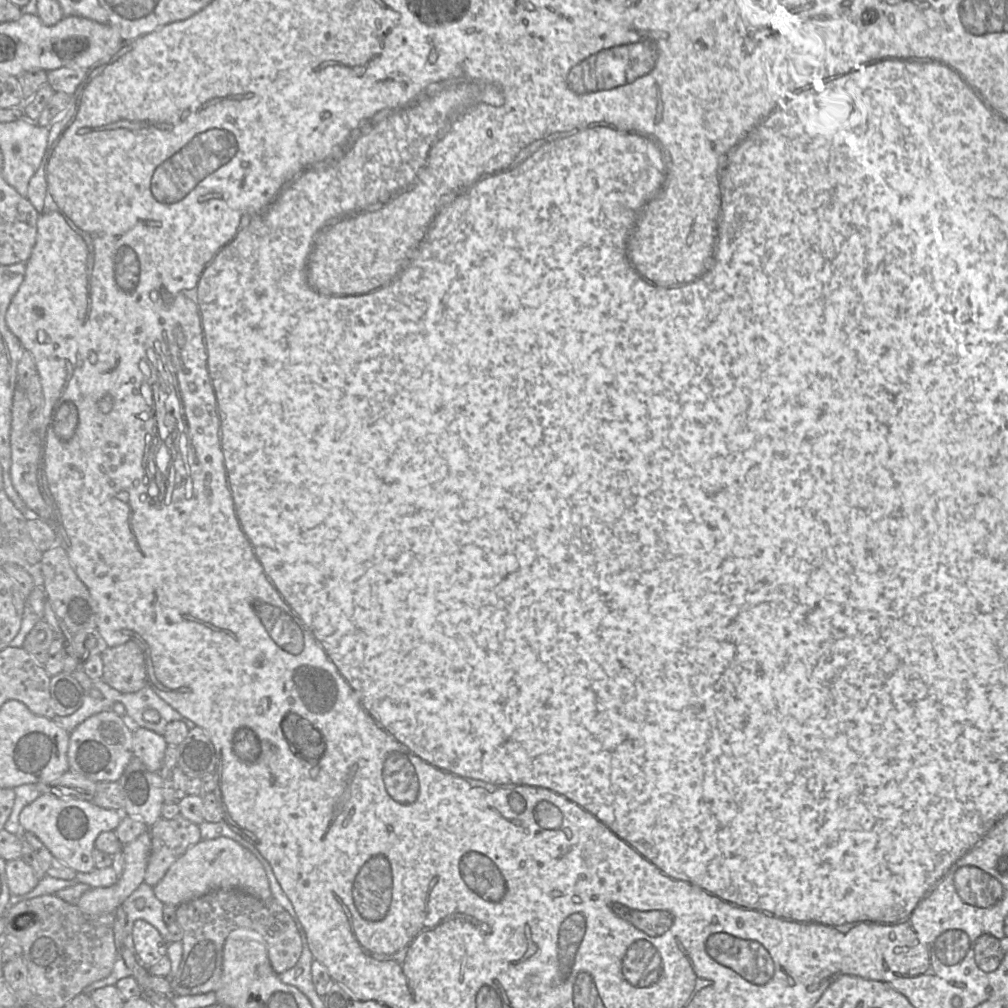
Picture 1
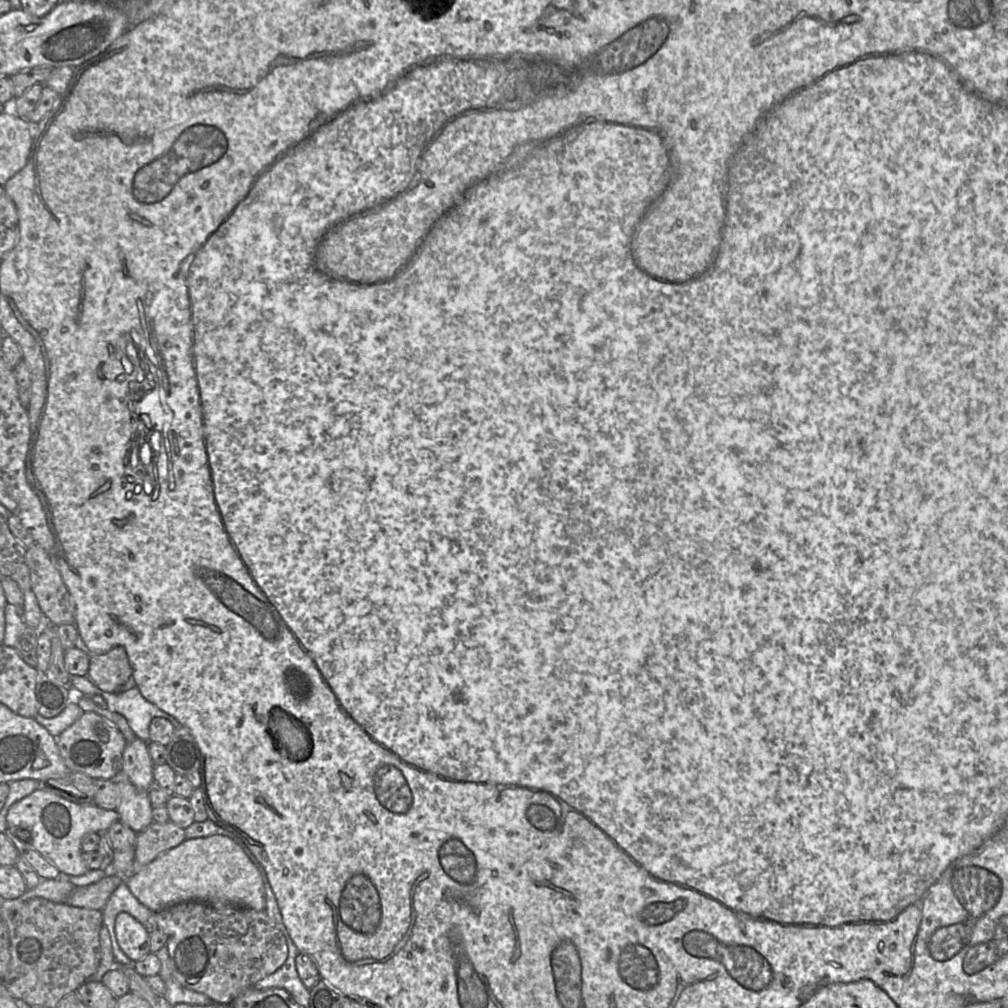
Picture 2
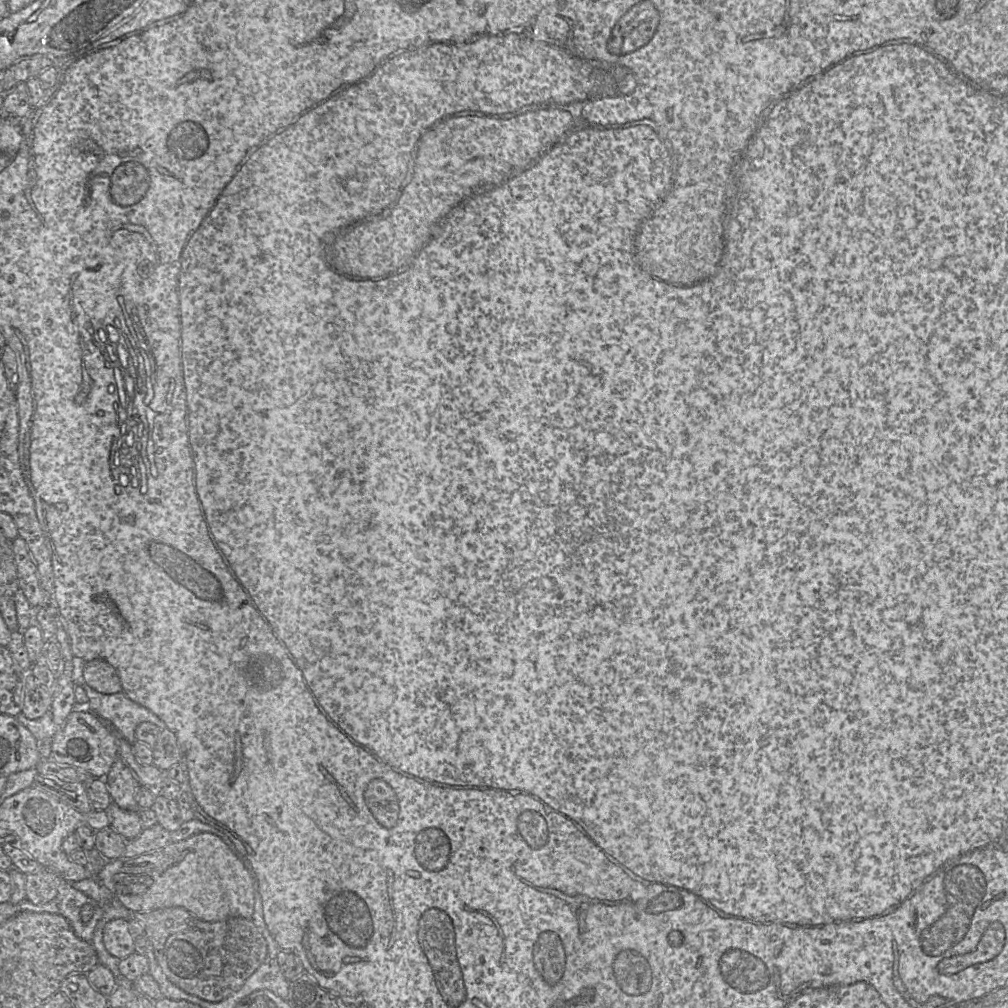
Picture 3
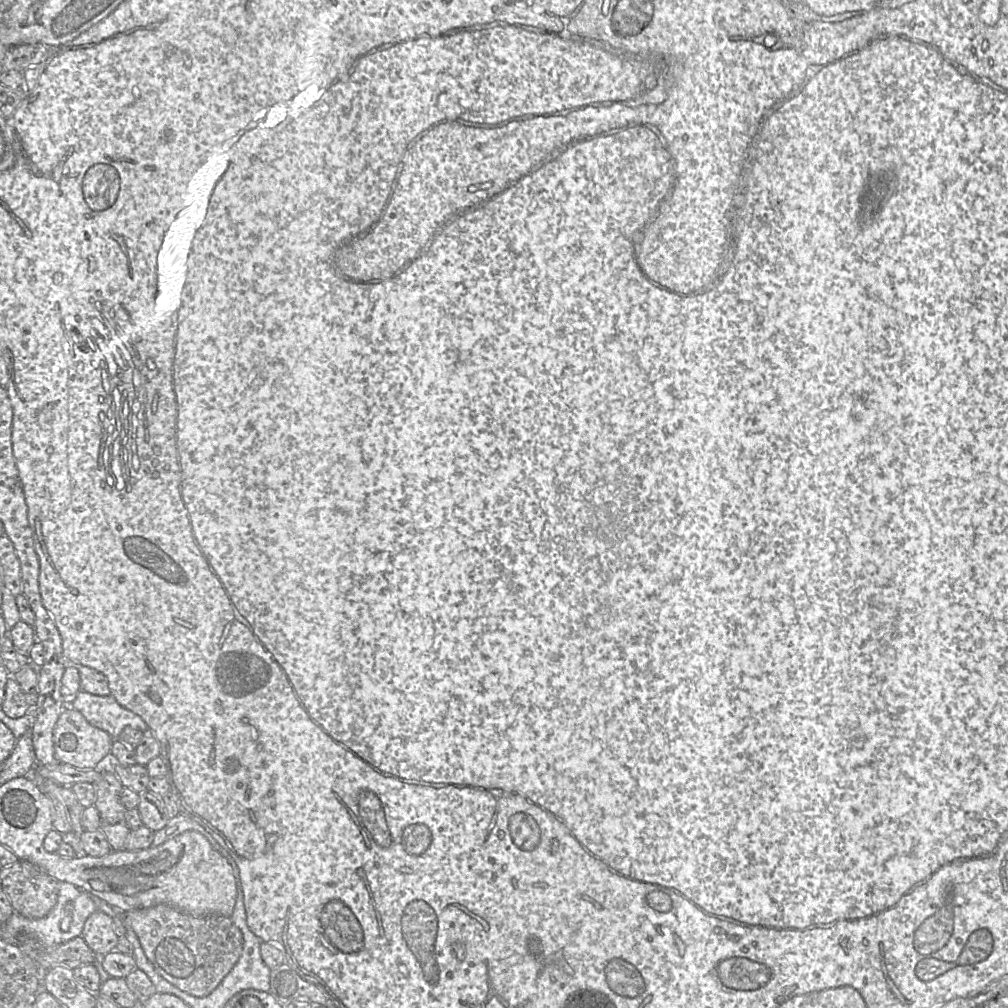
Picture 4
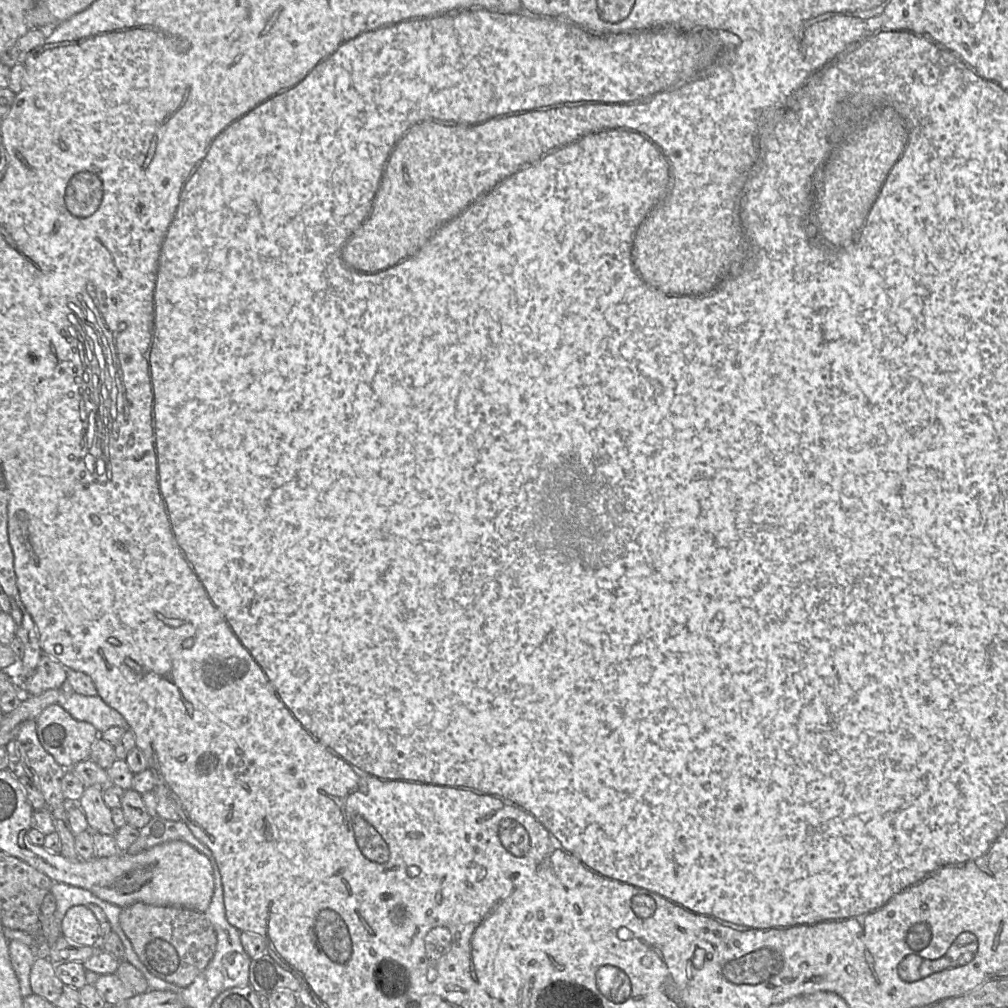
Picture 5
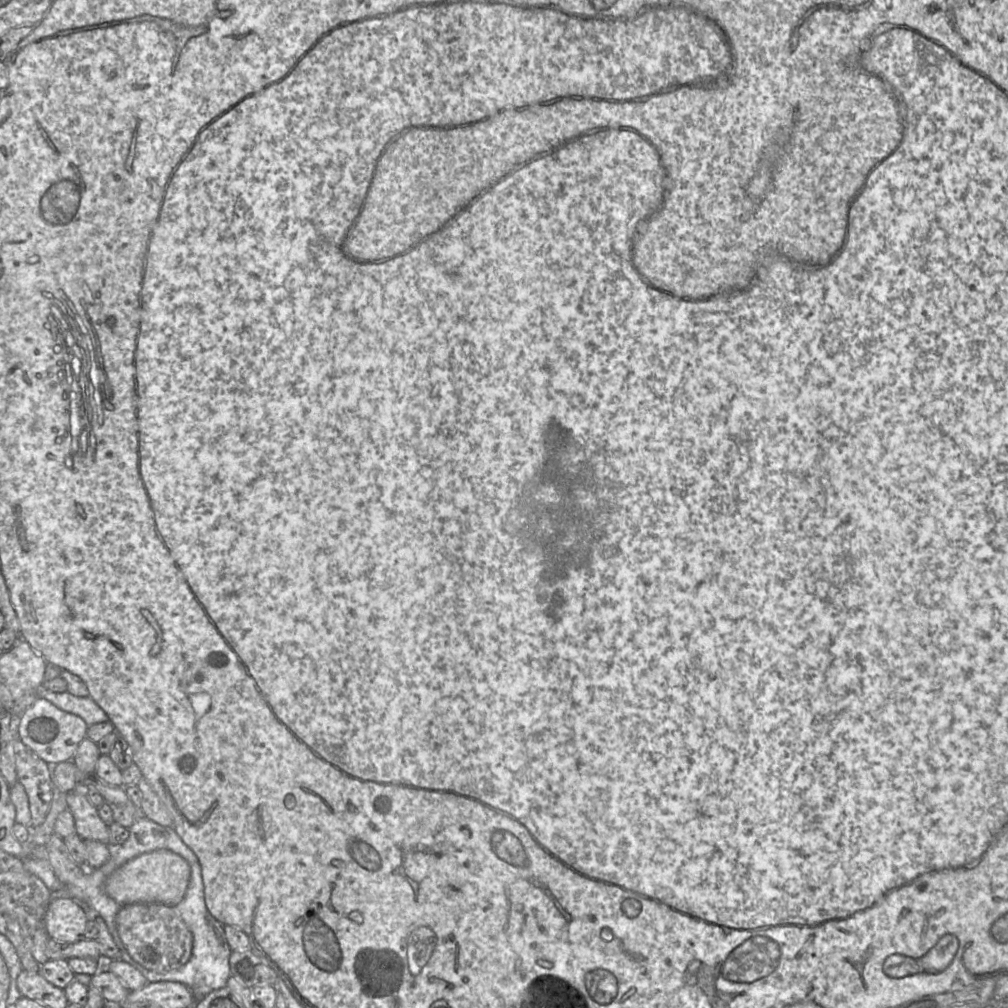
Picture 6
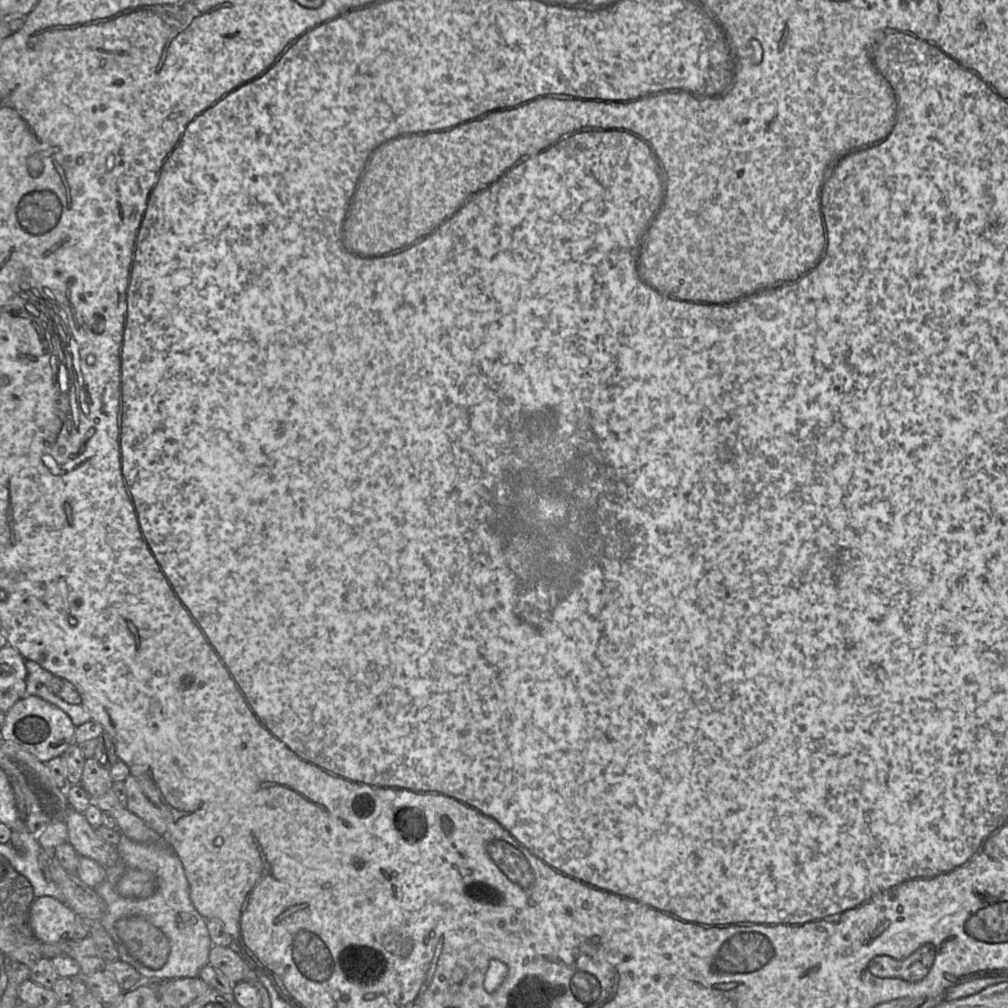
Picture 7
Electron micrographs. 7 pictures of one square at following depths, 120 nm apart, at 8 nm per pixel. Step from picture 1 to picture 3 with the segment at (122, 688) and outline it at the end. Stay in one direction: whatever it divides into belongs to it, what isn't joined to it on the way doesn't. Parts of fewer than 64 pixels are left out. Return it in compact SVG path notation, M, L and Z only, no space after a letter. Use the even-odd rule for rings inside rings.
M103 659L86 662L82 673L83 682L103 694L122 691L122 684L116 669Z

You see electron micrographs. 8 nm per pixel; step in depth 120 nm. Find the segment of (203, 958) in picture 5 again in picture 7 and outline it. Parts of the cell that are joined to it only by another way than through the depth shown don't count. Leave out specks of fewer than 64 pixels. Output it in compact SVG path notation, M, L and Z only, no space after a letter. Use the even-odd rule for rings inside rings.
M127 916L116 922L118 937L129 954L144 966L157 970L167 962L171 946L167 936L141 916Z

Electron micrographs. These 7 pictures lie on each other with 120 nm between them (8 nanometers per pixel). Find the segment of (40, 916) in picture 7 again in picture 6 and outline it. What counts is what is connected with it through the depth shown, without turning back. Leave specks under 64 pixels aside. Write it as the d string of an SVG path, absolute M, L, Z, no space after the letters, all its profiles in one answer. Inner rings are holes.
M53 898L44 921L51 939L59 943L74 943L82 940L89 919L79 902L70 898Z

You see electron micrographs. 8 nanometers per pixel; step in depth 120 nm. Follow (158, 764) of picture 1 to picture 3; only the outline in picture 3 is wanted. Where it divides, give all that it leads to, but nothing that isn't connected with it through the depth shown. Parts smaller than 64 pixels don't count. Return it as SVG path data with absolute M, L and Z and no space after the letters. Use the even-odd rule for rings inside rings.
M116 758L104 782L112 803L124 810L138 811L140 809L135 799L135 793L140 784L121 759Z

